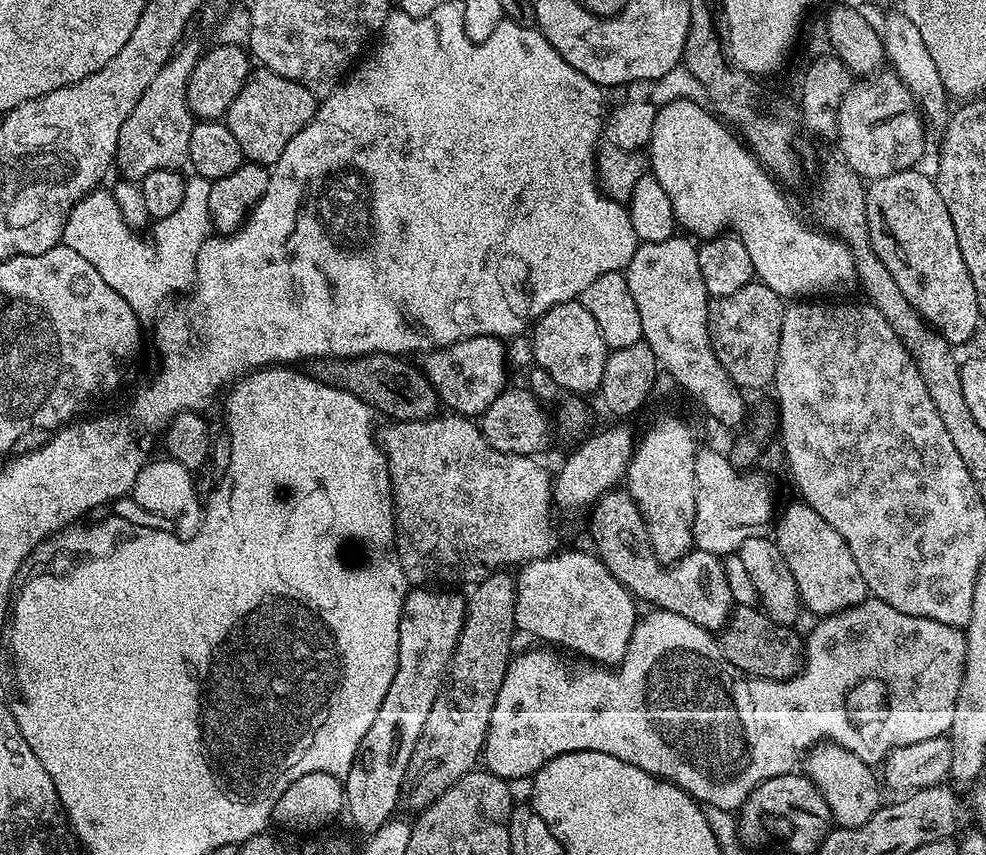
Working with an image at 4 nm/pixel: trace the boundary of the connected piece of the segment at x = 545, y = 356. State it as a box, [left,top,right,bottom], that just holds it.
[531,299,610,393]

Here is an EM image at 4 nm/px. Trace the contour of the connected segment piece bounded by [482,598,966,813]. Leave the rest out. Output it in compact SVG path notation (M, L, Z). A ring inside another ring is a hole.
M865 598L861 604L855 604L845 612L835 616L825 616L815 621L812 633L804 640L804 663L795 676L788 680L763 680L757 676L748 676L738 670L722 654L719 639L707 628L690 622L690 618L682 618L682 614L674 614L665 608L648 610L642 618L637 619L636 629L630 638L630 646L624 659L615 670L604 666L588 666L592 668L567 668L552 651L544 646L536 646L533 652L513 655L508 662L508 673L500 687L500 697L492 711L492 721L486 734L482 764L487 771L509 782L535 777L537 770L546 762L571 752L601 752L614 758L622 758L622 762L630 762L630 766L638 766L638 770L646 770L646 774L659 776L662 780L670 780L682 791L690 793L693 800L701 805L735 813L746 798L759 784L770 778L778 778L782 774L793 771L801 763L808 749L825 743L841 744L846 750L858 754L862 762L879 765L893 748L914 746L914 742L926 742L926 738L938 738L951 733L954 722L954 706L958 698L958 690L964 677L964 659L966 658L966 642L964 636L954 627L946 626L946 622L934 622L930 618L902 614L902 610L894 610L894 606L886 606L886 602L875 598Z

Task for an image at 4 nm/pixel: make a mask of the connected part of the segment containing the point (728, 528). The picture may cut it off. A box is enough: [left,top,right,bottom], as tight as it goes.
[692,447,773,558]

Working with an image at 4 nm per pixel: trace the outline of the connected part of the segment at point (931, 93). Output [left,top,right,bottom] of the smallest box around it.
[882,10,950,125]

